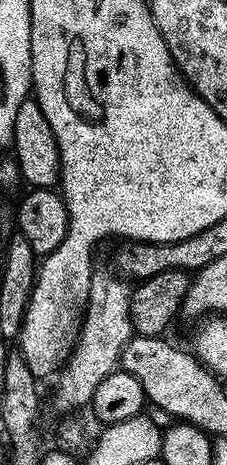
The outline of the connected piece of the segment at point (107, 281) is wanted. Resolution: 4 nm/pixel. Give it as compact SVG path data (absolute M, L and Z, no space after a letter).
M98 271L91 275L88 285L90 297L86 300L86 317L82 320L82 329L79 330L78 336L76 335L76 343L73 352L70 353L70 359L66 361L62 371L56 376L58 389L54 392L54 404L58 408L78 408L81 404L89 405L96 394L96 386L100 386L100 382L104 382L104 378L108 378L108 374L112 374L119 367L124 346L132 335L130 327L131 293L121 279L110 276L105 276L104 273Z

